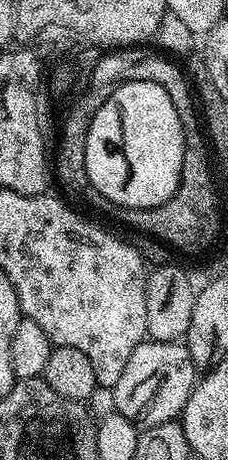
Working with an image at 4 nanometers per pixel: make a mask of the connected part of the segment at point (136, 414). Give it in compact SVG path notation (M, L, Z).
M145 340L133 348L133 356L125 363L125 372L113 387L115 413L125 416L134 426L146 428L174 422L182 415L189 396L195 390L197 371L189 348L182 342Z

